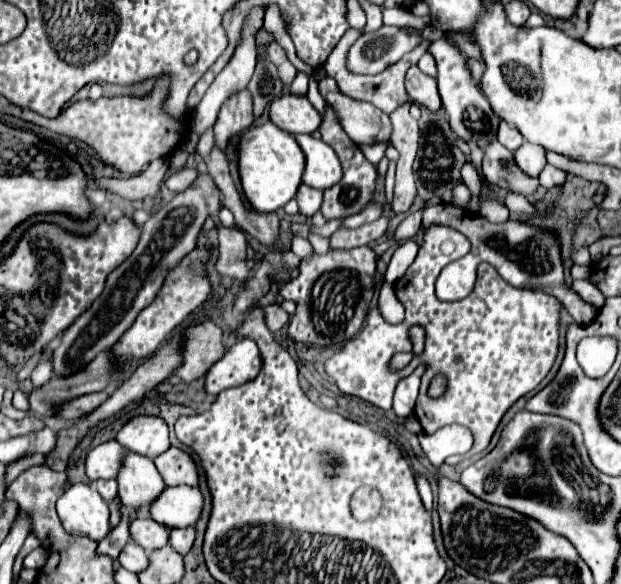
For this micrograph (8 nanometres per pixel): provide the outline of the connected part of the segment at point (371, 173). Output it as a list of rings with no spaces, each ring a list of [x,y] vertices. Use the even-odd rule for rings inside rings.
[[[327,106],[327,114],[325,114],[325,122],[321,122],[319,126],[321,132],[321,140],[327,142],[335,154],[341,160],[341,168],[343,168],[343,178],[339,180],[339,184],[333,184],[331,188],[323,190],[323,204],[321,204],[321,212],[327,220],[333,218],[345,218],[351,214],[357,214],[363,206],[367,206],[373,200],[373,192],[375,192],[375,178],[377,178],[377,170],[375,166],[363,156],[363,152],[355,146],[355,142],[345,134],[345,130],[341,128],[341,124],[335,118],[335,112],[331,110],[331,106]]]

